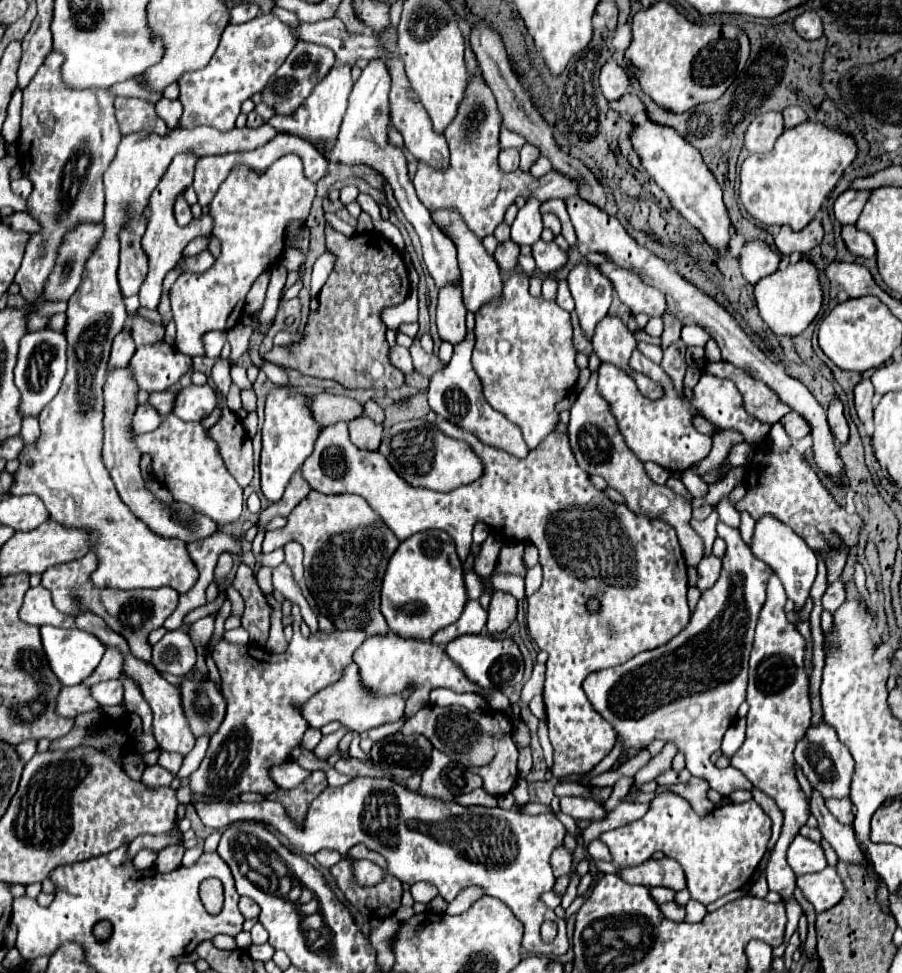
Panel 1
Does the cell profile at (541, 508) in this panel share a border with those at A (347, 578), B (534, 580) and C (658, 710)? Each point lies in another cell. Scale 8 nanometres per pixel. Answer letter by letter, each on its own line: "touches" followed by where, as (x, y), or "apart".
A: touches (367, 504)
B: touches (541, 581)
C: touches (621, 664)

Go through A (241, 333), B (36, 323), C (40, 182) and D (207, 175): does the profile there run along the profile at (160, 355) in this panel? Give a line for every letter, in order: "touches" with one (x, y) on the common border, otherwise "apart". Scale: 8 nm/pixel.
A: apart
B: apart
C: apart
D: touches (182, 352)

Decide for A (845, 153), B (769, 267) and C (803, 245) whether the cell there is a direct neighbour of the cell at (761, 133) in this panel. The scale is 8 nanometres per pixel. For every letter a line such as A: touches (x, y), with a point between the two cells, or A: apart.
A: touches (772, 148)
B: apart
C: apart

